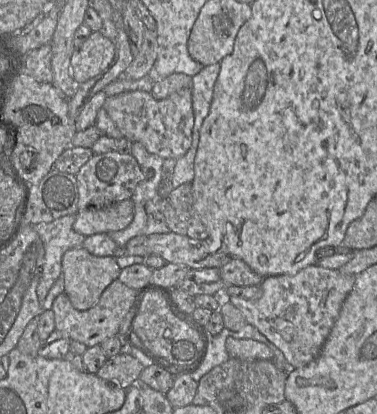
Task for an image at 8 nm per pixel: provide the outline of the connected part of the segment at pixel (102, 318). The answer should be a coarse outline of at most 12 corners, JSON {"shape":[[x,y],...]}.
{"shape":[[119,279],[88,310],[63,292],[55,328],[87,347],[119,333],[134,290]]}

